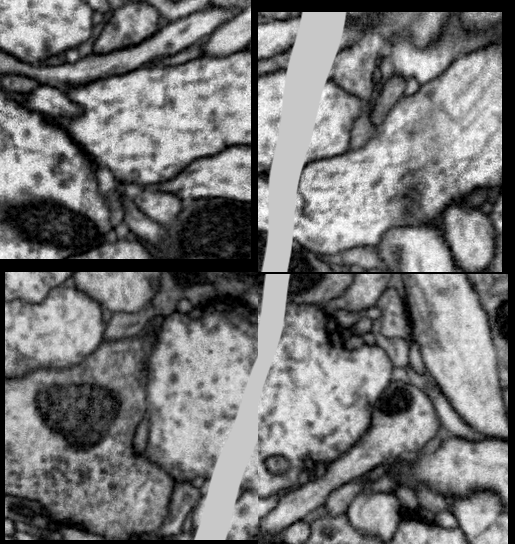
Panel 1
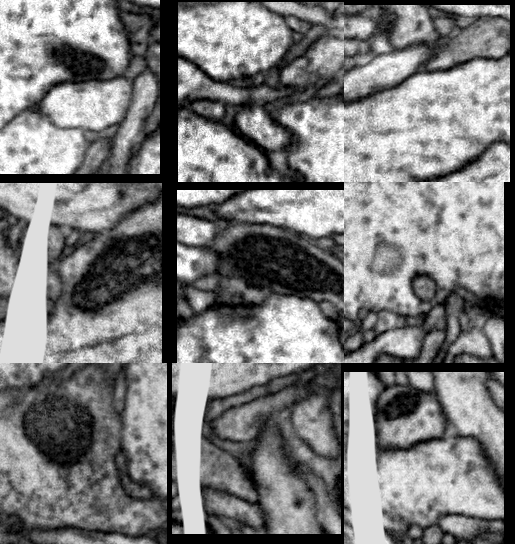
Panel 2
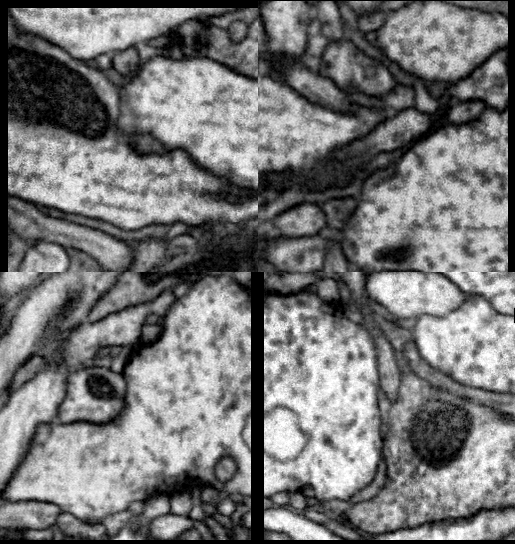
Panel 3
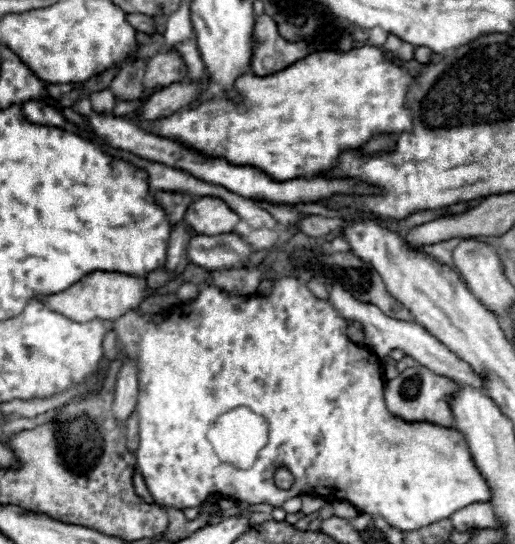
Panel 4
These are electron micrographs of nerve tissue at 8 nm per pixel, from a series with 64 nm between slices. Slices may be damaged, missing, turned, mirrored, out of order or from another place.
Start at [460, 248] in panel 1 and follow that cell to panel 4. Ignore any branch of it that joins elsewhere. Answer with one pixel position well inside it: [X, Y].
[480, 268]

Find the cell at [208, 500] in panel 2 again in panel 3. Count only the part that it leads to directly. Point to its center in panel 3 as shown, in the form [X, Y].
[123, 329]

